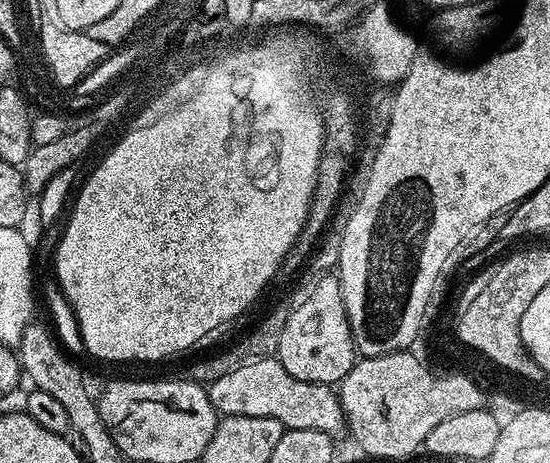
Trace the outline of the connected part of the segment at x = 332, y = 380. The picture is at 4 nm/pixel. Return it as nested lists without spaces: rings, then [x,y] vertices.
[[[336,277],[321,278],[311,296],[290,309],[289,318],[279,336],[275,357],[295,380],[314,382],[320,386],[339,384],[347,372],[351,372],[355,361],[353,337]]]

